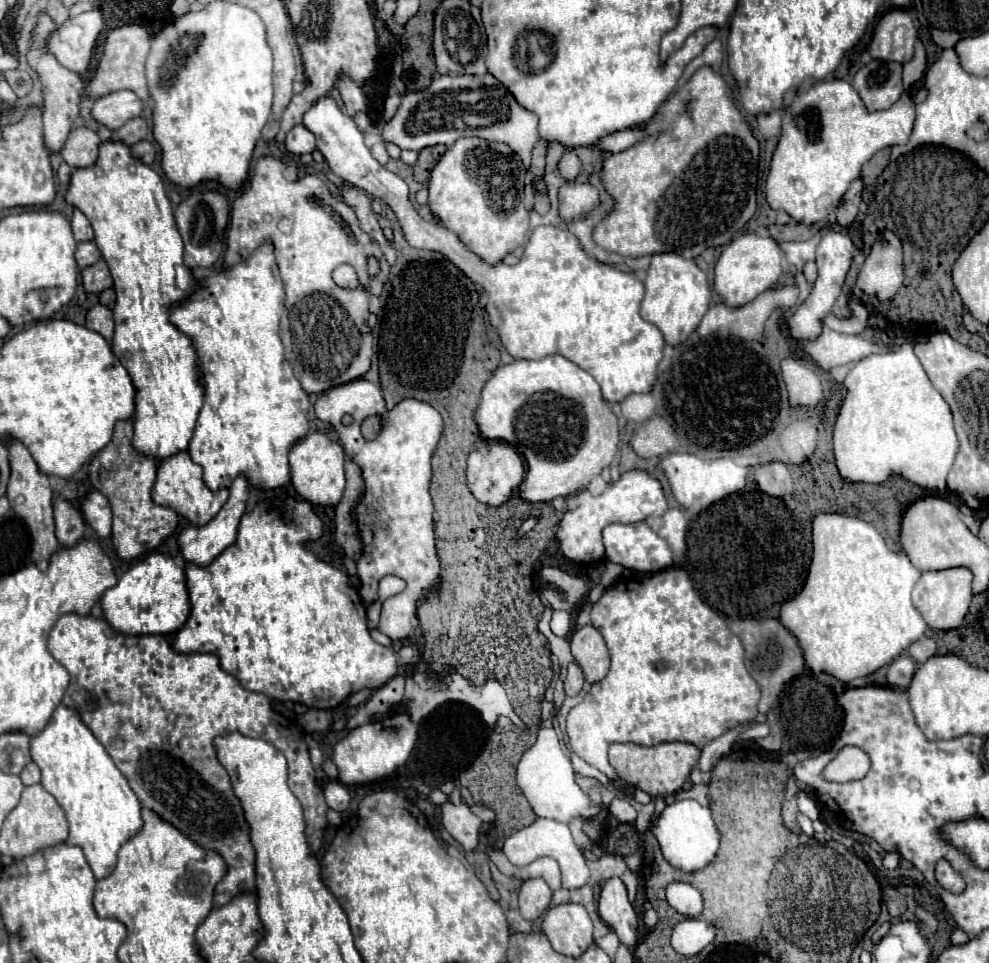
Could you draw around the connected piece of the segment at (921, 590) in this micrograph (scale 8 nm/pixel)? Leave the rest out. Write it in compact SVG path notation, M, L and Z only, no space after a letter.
M950 568L950 570L940 570L940 572L924 572L920 580L914 586L912 592L912 602L914 608L924 616L924 622L932 630L952 630L960 628L962 620L968 612L970 600L972 600L972 572L968 568Z

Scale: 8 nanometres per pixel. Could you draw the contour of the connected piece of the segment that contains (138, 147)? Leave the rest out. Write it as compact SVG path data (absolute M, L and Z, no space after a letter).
M146 140L132 144L132 146L130 146L130 152L132 152L132 156L134 156L136 160L140 160L140 162L144 162L144 164L152 164L152 162L154 162L154 148L152 148L152 144L146 142Z

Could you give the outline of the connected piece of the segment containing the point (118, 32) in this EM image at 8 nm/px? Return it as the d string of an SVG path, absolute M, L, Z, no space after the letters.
M126 24L126 26L114 28L106 38L104 54L98 62L94 78L88 82L88 88L84 88L82 98L84 100L86 98L100 98L100 96L112 94L116 90L132 90L132 92L136 92L136 96L140 96L140 100L144 104L140 118L150 120L152 118L152 100L148 96L146 74L144 74L144 62L146 62L148 52L150 52L150 32L144 26Z

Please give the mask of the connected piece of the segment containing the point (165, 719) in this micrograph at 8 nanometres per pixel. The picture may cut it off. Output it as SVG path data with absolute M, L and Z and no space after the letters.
M66 614L62 616L48 636L50 654L68 670L70 684L64 692L62 704L76 710L82 722L92 730L92 734L106 748L118 770L130 782L130 788L138 796L140 804L152 812L156 812L162 820L176 826L182 834L186 834L192 842L206 850L218 852L228 870L224 878L216 884L214 890L214 910L228 904L228 900L252 892L256 894L256 876L254 876L254 846L250 842L250 826L244 818L244 810L240 800L236 798L232 784L226 778L228 772L216 758L214 738L226 736L230 732L240 732L246 736L268 740L274 748L284 752L288 760L288 780L290 790L302 804L306 814L306 838L310 850L316 854L322 844L322 834L328 826L326 812L328 806L324 802L322 790L316 784L316 772L308 756L308 746L304 734L298 726L290 724L274 712L268 696L250 692L242 688L236 676L224 672L220 668L220 660L214 654L180 654L168 644L164 636L148 634L148 636L124 636L114 634L108 622L94 616L78 616Z

